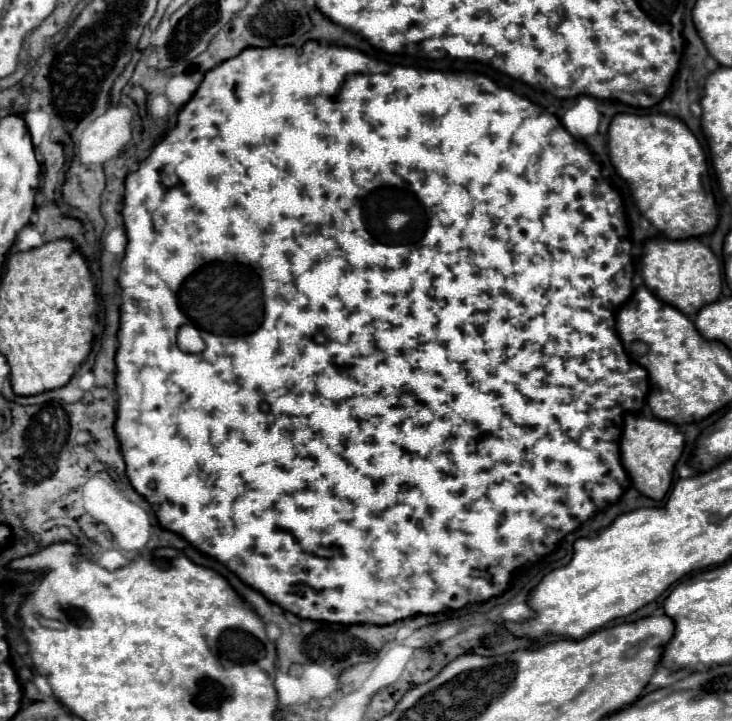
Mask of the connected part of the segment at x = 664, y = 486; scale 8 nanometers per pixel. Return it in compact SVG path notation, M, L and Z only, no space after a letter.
M627 413L623 419L621 433L621 463L631 477L631 483L647 497L659 501L671 487L673 467L683 453L683 433L675 423L661 421L655 417L643 417L635 413Z

